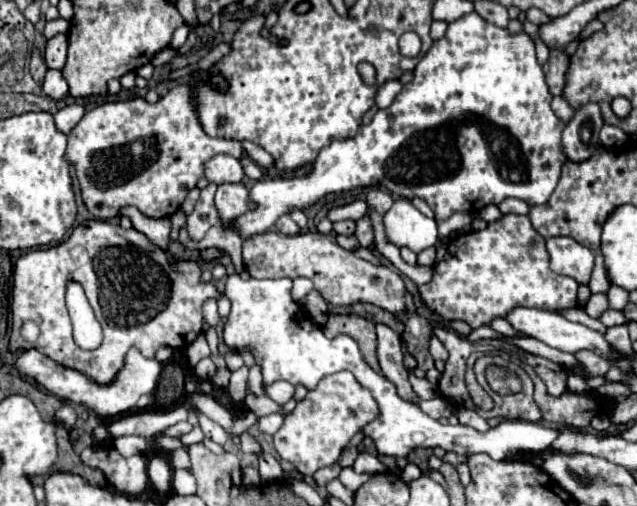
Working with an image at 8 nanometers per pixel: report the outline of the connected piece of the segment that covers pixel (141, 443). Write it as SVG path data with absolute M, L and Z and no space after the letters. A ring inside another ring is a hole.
M134 435L116 437L112 443L118 449L118 453L124 455L124 457L130 457L130 455L136 455L136 453L144 453L146 447L148 447L148 441L144 437L134 437Z

